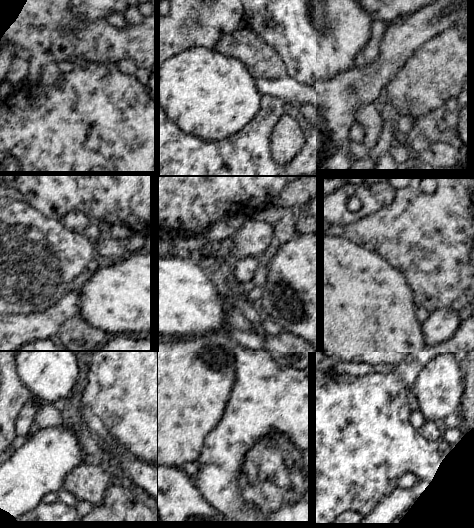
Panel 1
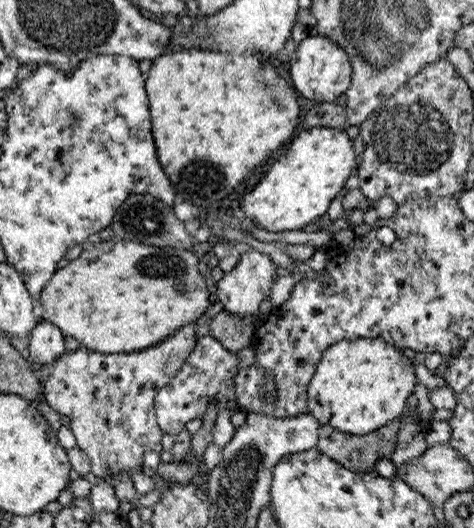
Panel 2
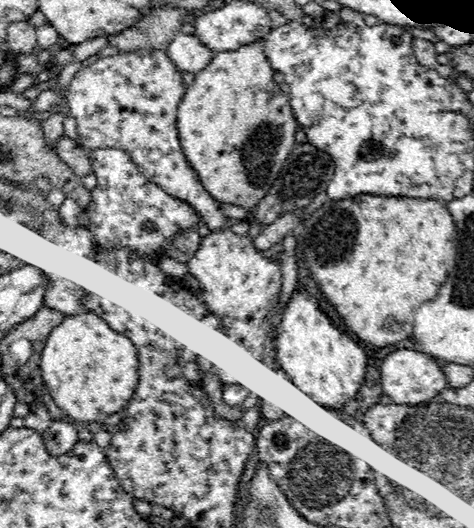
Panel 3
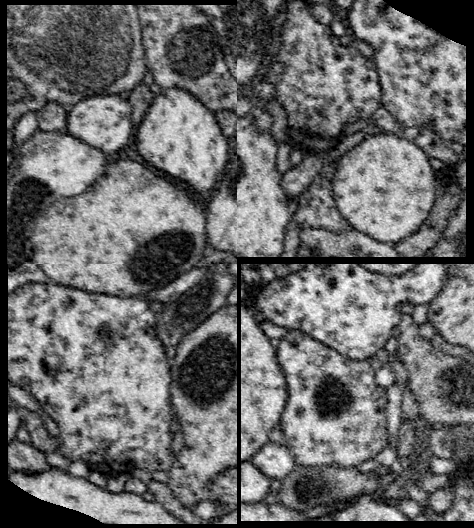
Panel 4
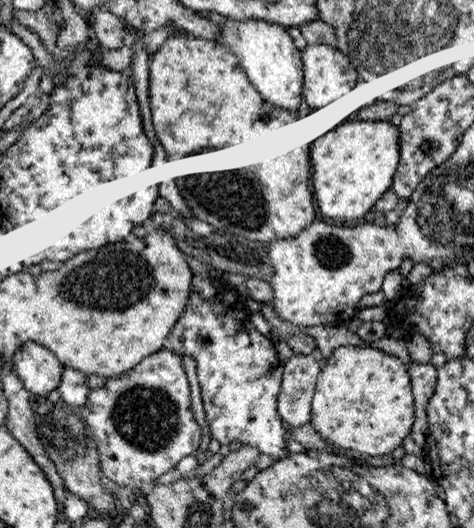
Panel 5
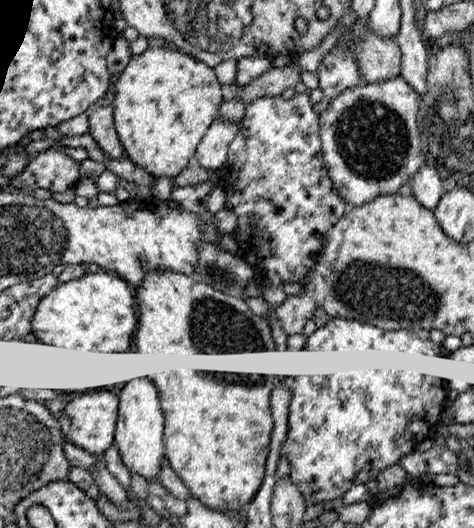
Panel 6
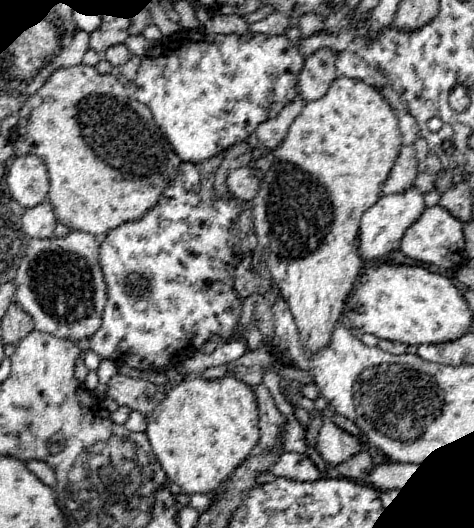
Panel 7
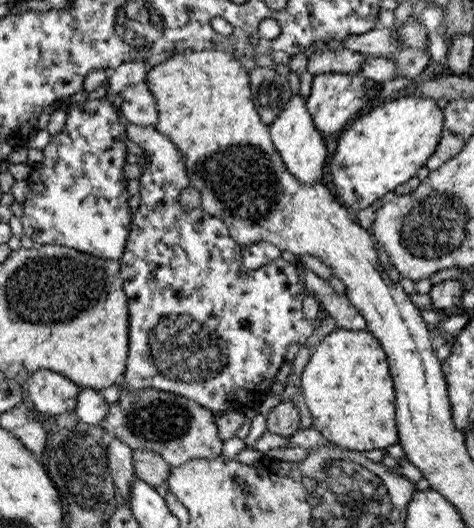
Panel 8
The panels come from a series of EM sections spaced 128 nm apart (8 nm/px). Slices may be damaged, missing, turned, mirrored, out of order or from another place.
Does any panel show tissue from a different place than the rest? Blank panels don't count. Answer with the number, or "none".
none

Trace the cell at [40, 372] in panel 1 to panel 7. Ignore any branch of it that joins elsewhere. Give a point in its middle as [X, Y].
[436, 237]

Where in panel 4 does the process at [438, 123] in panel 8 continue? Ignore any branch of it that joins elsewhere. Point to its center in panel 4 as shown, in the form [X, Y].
[182, 137]

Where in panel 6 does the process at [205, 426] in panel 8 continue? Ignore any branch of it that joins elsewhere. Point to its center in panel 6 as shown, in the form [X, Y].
[370, 141]

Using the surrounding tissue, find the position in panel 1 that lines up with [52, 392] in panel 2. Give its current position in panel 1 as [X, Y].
[470, 273]

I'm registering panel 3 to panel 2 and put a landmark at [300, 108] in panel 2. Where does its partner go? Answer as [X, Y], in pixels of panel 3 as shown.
[383, 347]

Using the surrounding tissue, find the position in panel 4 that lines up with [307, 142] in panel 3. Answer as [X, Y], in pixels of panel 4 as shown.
[165, 356]

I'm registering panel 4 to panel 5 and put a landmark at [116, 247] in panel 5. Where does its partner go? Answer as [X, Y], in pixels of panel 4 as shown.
[176, 368]

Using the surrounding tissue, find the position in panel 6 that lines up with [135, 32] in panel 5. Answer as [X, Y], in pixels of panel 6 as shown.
[262, 520]

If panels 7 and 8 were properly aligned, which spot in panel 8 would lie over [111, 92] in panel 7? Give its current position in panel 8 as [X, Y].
[24, 263]

